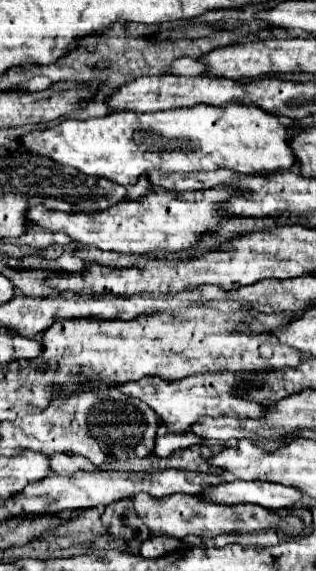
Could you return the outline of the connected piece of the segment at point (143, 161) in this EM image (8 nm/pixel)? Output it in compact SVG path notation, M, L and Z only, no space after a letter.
M224 104L224 106L192 106L192 108L176 108L152 114L136 114L132 110L112 112L102 118L90 120L62 120L60 124L34 130L20 138L20 144L36 154L54 160L56 164L76 168L88 176L100 176L112 180L116 184L134 184L140 174L146 174L154 168L162 172L196 172L196 170L218 170L228 168L240 174L266 174L276 170L292 168L292 150L288 150L288 130L292 126L280 124L280 120L258 106L242 106L242 104Z

